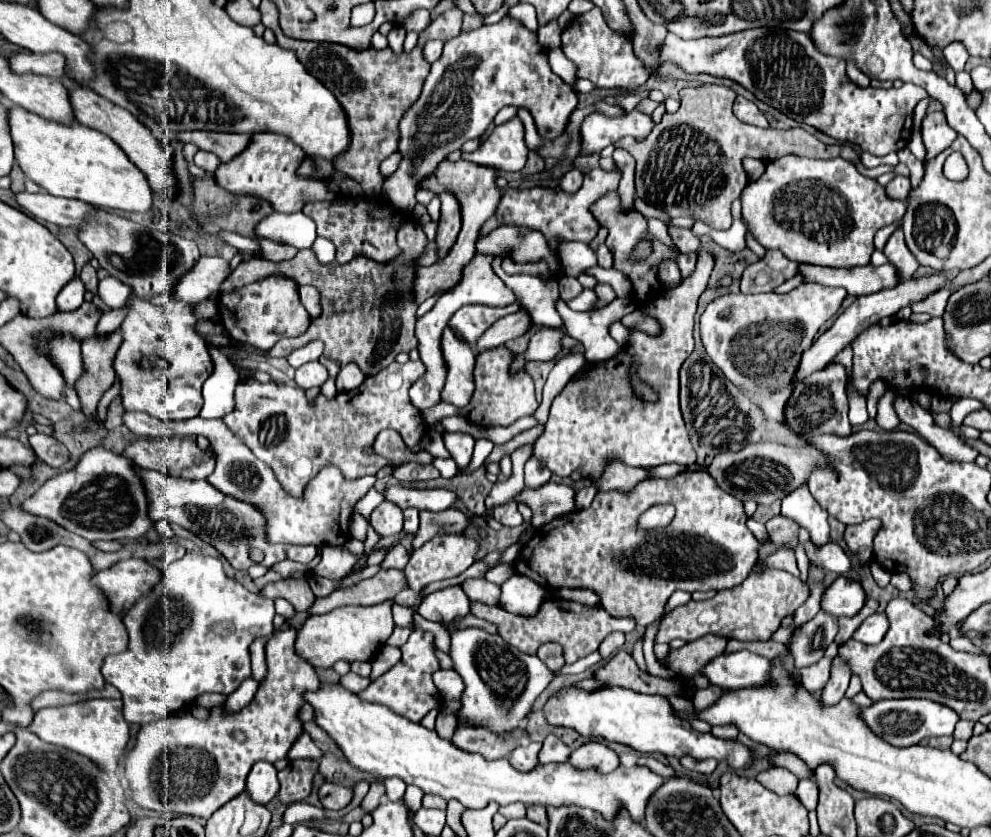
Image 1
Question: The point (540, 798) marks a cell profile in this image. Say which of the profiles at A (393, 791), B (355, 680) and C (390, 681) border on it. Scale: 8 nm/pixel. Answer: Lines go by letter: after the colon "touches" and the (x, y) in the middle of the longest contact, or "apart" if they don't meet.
A: touches (397, 777)
B: touches (346, 688)
C: touches (388, 707)

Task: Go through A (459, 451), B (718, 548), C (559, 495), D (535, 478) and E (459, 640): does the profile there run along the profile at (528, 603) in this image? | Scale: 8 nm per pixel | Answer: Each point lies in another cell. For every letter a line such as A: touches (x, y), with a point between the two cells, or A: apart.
A: apart
B: touches (533, 580)
C: apart
D: apart
E: apart

